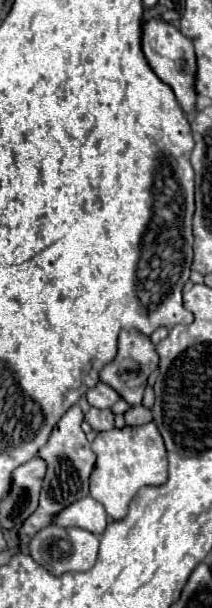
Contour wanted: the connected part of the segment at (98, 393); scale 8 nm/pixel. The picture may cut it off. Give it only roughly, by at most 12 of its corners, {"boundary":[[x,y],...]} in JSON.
{"boundary":[[105,383],[87,391],[87,401],[97,409],[111,409],[119,395]]}

